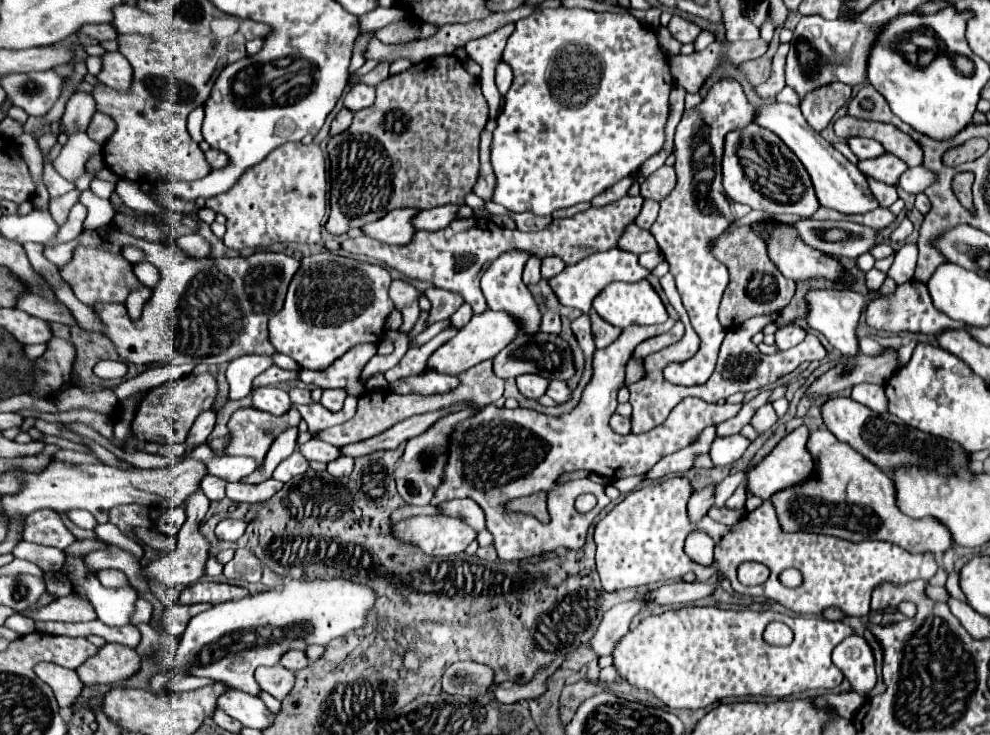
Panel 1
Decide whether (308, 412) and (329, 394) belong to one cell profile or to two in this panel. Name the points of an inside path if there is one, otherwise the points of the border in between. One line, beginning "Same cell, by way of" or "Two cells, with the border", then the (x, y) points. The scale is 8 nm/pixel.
Two cells, with the border (319, 402), (321, 403), (321, 406), (324, 406), (326, 409), (328, 409), (328, 411), (338, 412), (343, 409), (347, 396)

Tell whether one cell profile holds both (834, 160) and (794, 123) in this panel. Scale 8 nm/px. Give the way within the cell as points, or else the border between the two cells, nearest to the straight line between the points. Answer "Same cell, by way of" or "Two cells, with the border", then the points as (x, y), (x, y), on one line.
Same cell, by way of (814, 151)

